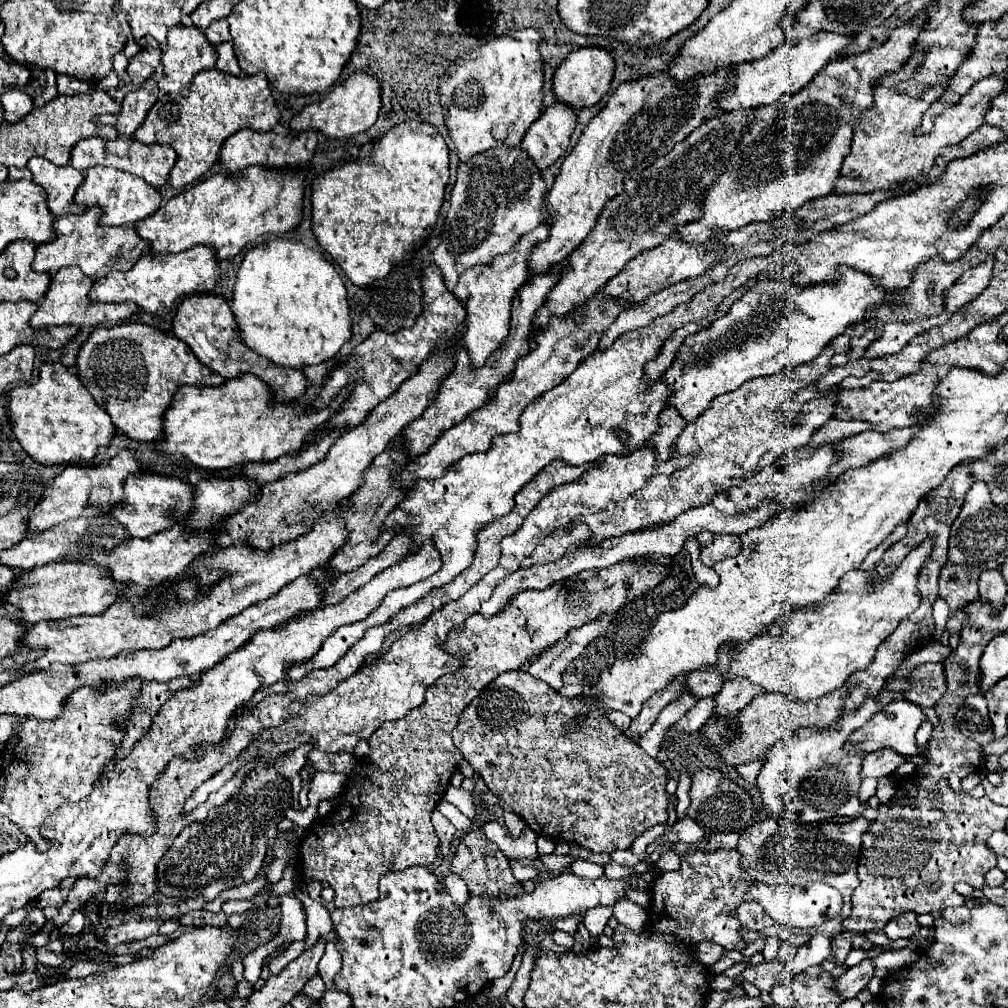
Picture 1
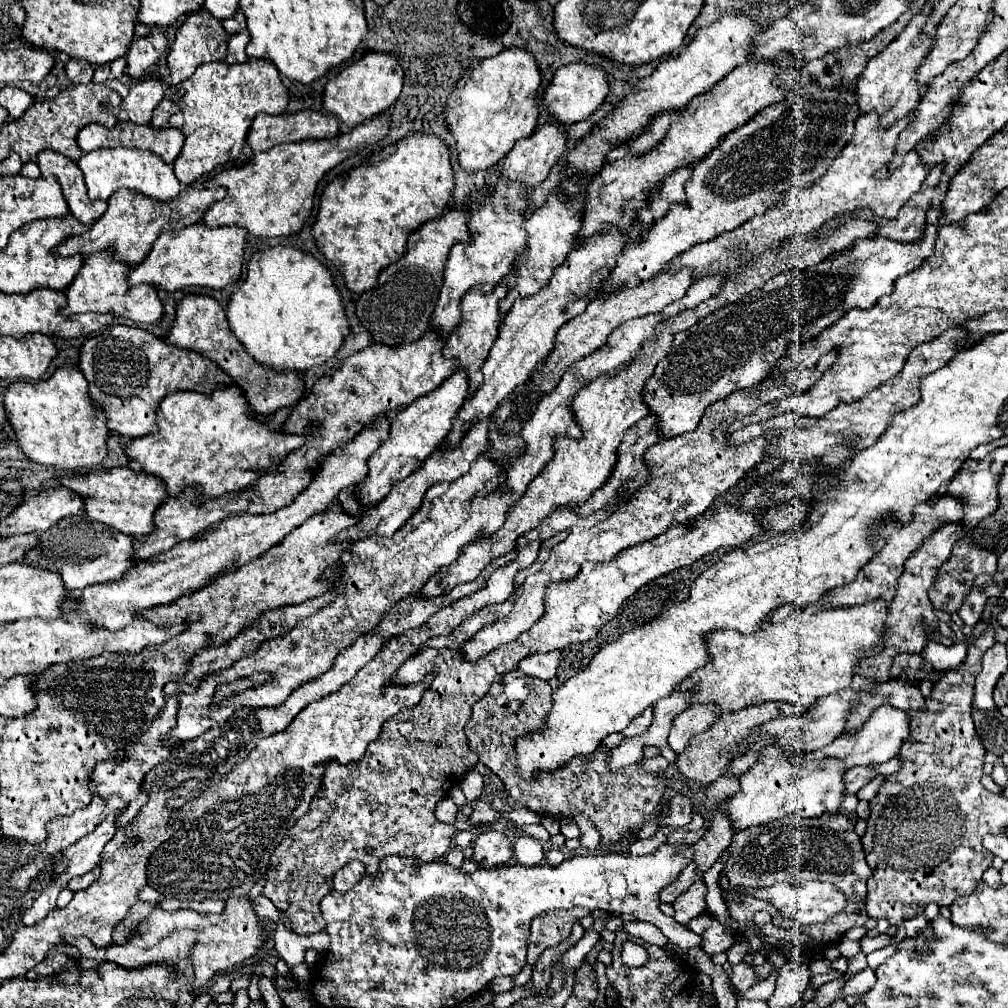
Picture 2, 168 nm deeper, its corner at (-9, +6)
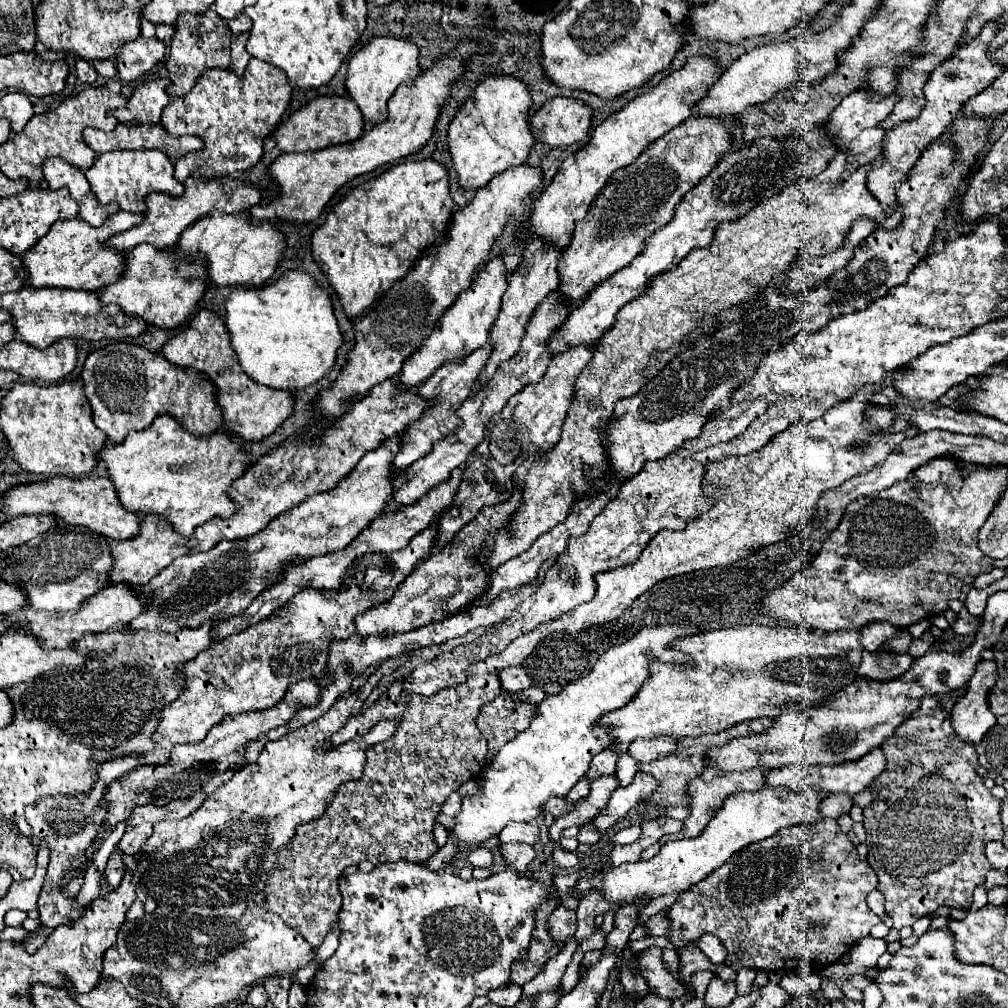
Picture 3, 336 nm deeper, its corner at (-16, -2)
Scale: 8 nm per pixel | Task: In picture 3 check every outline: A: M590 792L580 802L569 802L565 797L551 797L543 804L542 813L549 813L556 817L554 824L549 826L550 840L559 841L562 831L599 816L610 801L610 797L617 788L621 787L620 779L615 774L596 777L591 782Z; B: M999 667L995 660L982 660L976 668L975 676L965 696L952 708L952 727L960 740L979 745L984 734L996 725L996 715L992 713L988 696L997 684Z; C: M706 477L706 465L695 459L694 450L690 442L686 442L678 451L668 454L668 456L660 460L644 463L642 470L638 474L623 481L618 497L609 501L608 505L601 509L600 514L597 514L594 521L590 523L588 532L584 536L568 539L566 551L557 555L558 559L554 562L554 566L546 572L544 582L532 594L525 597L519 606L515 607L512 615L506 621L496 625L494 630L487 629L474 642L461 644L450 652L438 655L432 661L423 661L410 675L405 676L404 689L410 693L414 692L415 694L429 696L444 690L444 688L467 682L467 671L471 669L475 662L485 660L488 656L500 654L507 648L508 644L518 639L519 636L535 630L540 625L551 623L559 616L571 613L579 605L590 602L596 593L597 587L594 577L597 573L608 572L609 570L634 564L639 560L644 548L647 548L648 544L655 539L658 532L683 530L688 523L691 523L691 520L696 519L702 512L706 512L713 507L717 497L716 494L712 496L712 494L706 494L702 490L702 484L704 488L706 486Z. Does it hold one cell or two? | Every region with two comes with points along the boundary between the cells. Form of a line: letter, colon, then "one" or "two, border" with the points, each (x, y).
A: two, border (579, 802), (572, 811), (556, 819)
B: one
C: one

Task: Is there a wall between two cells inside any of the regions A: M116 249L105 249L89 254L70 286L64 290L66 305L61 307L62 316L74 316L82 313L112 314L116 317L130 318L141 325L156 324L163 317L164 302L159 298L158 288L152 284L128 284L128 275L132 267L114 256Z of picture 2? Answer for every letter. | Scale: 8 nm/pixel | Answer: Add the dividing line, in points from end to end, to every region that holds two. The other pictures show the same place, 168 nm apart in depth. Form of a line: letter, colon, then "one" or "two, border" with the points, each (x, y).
A: one

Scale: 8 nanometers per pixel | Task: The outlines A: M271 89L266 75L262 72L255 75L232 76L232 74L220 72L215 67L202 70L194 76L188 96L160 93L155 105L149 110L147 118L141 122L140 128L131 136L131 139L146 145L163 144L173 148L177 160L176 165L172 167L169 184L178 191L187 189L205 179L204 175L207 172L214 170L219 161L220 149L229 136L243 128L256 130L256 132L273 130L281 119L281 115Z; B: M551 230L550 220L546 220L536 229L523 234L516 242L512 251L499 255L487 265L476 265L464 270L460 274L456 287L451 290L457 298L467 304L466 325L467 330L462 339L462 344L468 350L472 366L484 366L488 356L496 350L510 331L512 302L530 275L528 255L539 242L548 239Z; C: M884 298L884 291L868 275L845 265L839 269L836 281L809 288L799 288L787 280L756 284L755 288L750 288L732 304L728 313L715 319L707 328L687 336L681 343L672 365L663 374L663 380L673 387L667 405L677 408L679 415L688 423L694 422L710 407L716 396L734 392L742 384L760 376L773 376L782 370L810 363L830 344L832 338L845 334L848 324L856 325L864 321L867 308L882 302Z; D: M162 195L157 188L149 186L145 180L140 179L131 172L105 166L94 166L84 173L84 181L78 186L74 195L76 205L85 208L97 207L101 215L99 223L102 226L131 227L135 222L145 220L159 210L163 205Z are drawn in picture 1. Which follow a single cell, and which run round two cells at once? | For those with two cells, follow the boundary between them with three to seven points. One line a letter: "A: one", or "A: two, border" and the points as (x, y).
A: one
B: one
C: one
D: one

